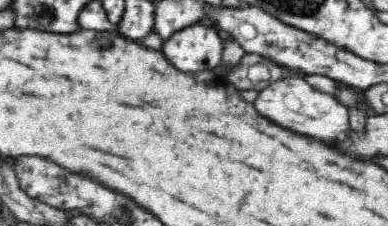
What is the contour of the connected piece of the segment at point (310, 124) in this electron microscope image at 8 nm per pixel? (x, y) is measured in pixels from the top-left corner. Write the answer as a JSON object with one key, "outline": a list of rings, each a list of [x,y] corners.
{"outline":[[[300,77],[285,79],[274,82],[265,90],[258,92],[256,98],[251,102],[260,116],[272,120],[274,124],[288,128],[296,134],[320,138],[320,140],[333,139],[338,131],[349,131],[348,109],[336,96],[324,94],[314,88]]]}

